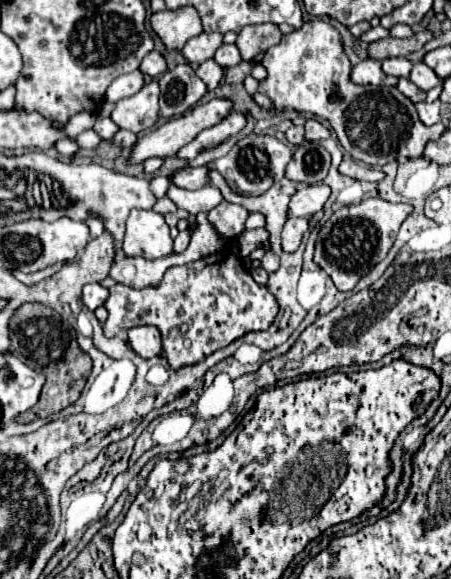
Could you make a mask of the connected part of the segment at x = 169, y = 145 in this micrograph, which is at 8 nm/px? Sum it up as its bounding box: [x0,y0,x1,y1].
[128,98,232,162]

